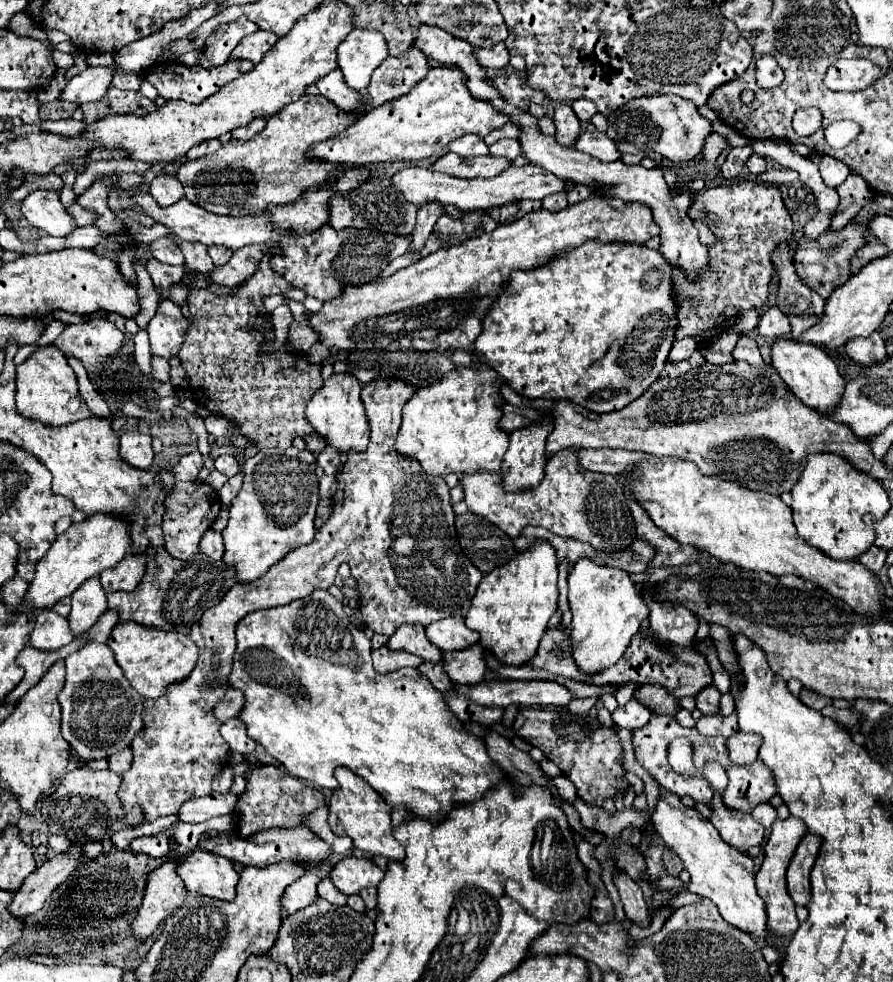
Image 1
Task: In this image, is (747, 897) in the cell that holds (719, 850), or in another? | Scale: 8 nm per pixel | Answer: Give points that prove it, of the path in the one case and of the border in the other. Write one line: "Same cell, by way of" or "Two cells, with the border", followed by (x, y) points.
Same cell, by way of (732, 872)

